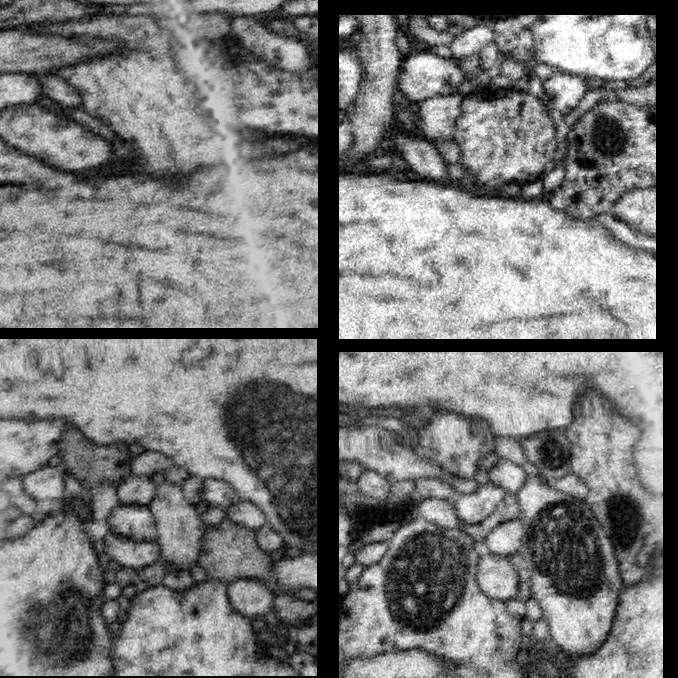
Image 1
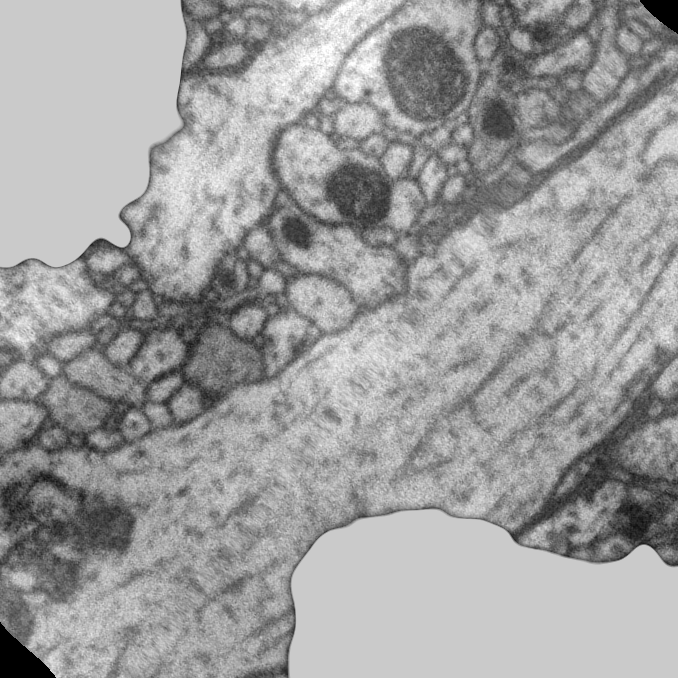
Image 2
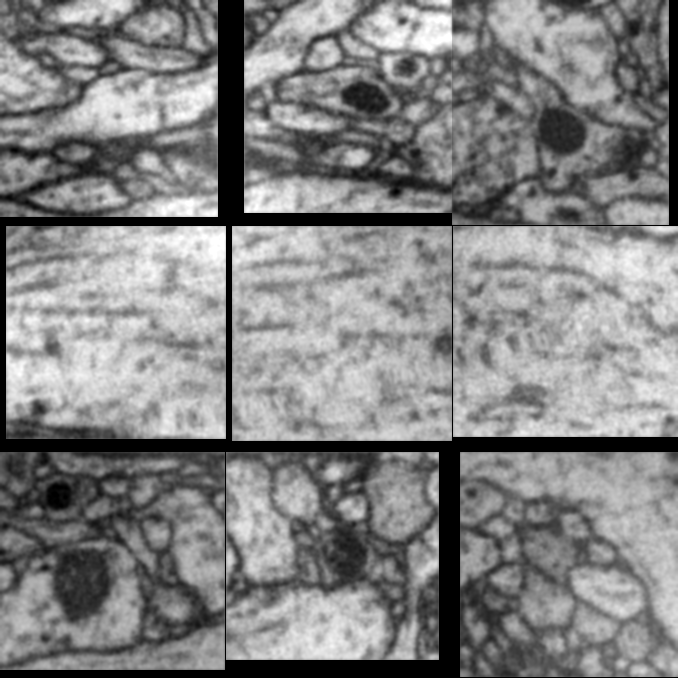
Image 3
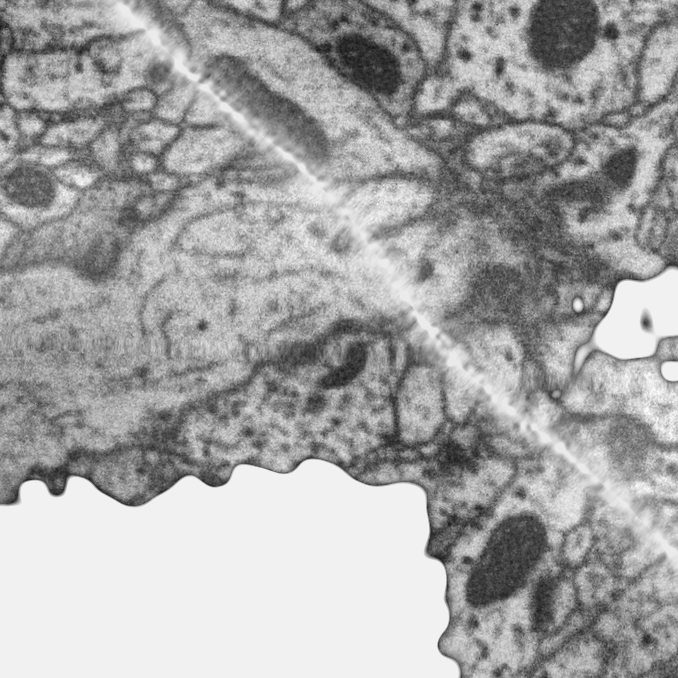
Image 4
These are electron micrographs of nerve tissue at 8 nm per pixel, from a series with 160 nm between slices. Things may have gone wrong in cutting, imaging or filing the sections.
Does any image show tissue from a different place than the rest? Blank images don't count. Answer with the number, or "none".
none

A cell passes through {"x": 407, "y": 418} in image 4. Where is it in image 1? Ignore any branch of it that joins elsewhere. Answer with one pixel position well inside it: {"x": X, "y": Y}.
{"x": 575, "y": 577}

